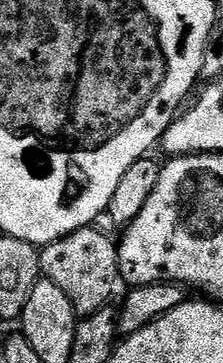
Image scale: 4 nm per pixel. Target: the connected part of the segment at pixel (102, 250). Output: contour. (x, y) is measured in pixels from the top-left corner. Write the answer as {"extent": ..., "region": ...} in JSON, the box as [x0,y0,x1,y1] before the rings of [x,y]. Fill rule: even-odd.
{"extent":[40,226,120,317],"region":[[[95,226],[83,227],[66,237],[62,237],[53,243],[43,244],[40,251],[40,273],[43,278],[54,281],[66,297],[70,297],[70,305],[74,305],[77,316],[85,317],[94,314],[98,310],[107,308],[112,302],[112,294],[116,291],[116,283],[120,279],[120,252],[117,244],[112,243],[103,235],[102,232],[96,231]]]}

